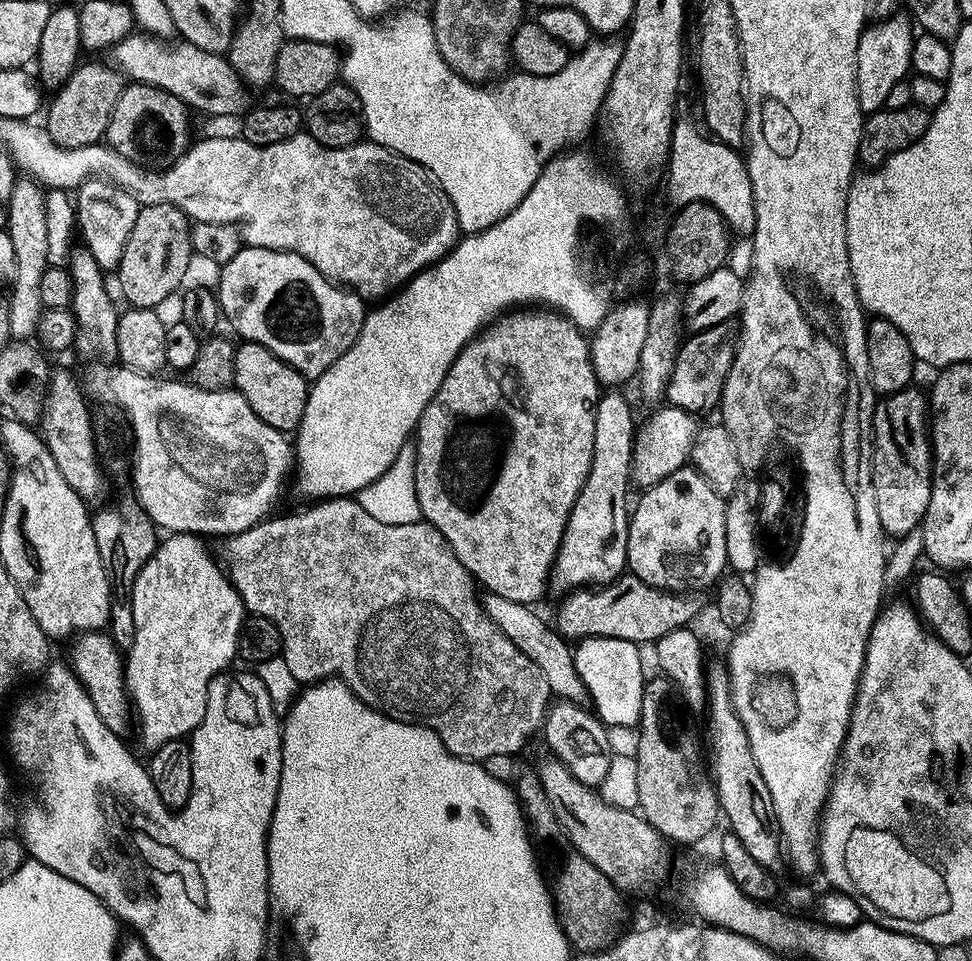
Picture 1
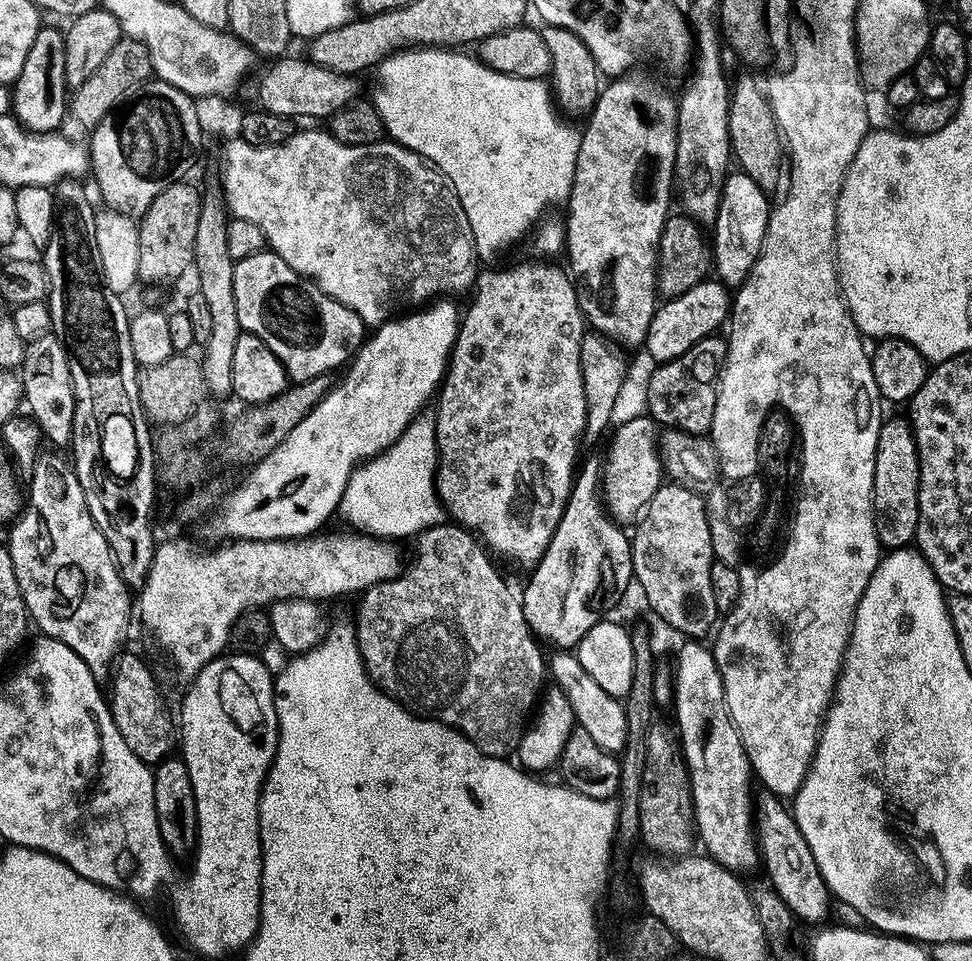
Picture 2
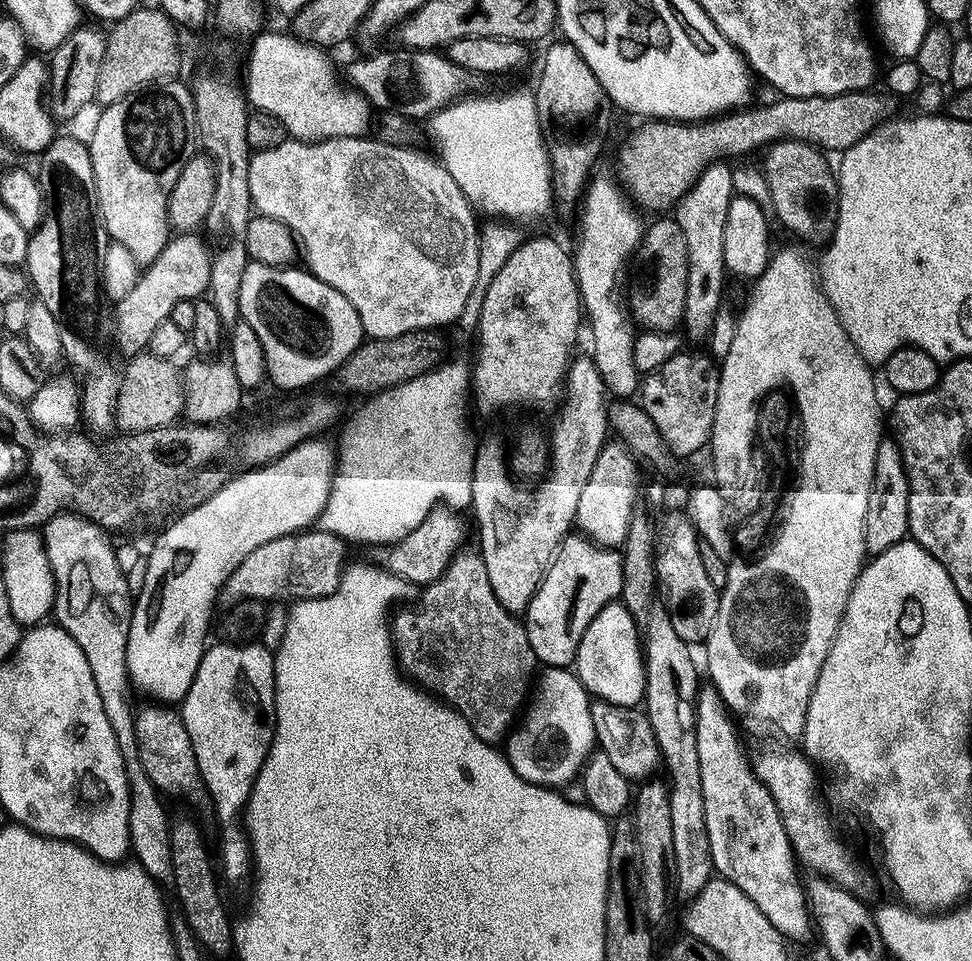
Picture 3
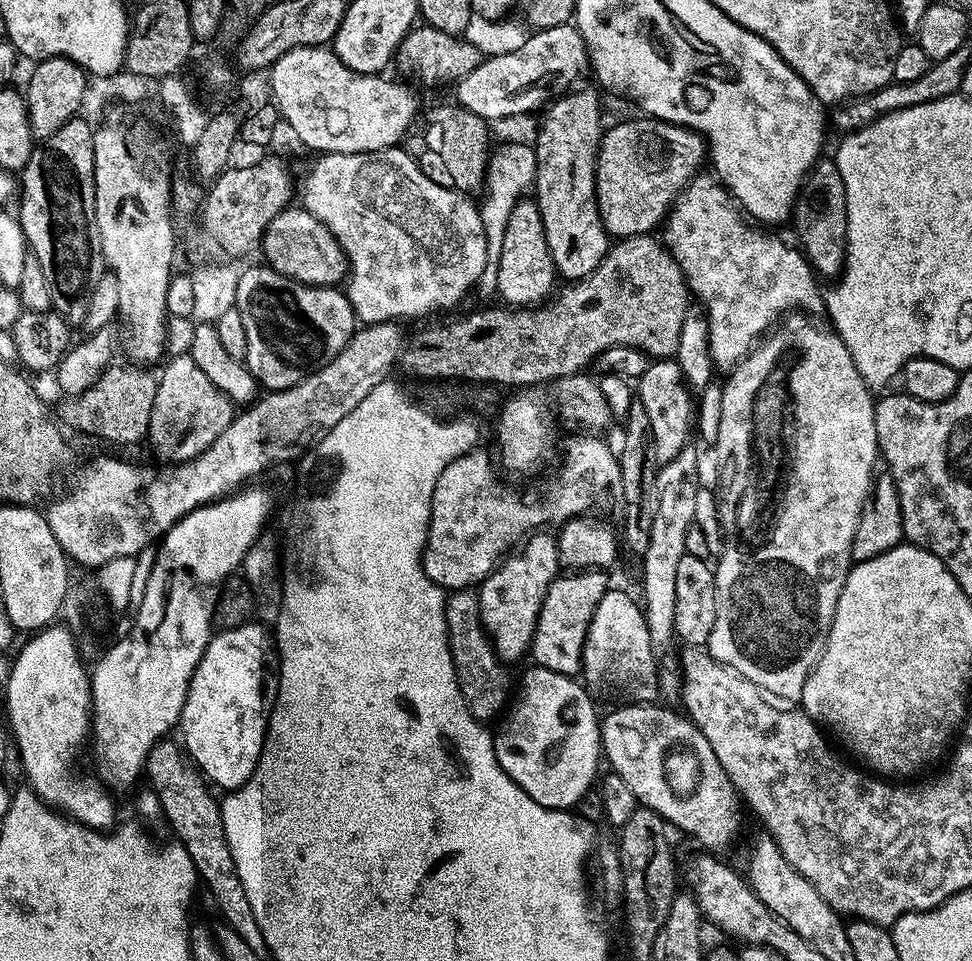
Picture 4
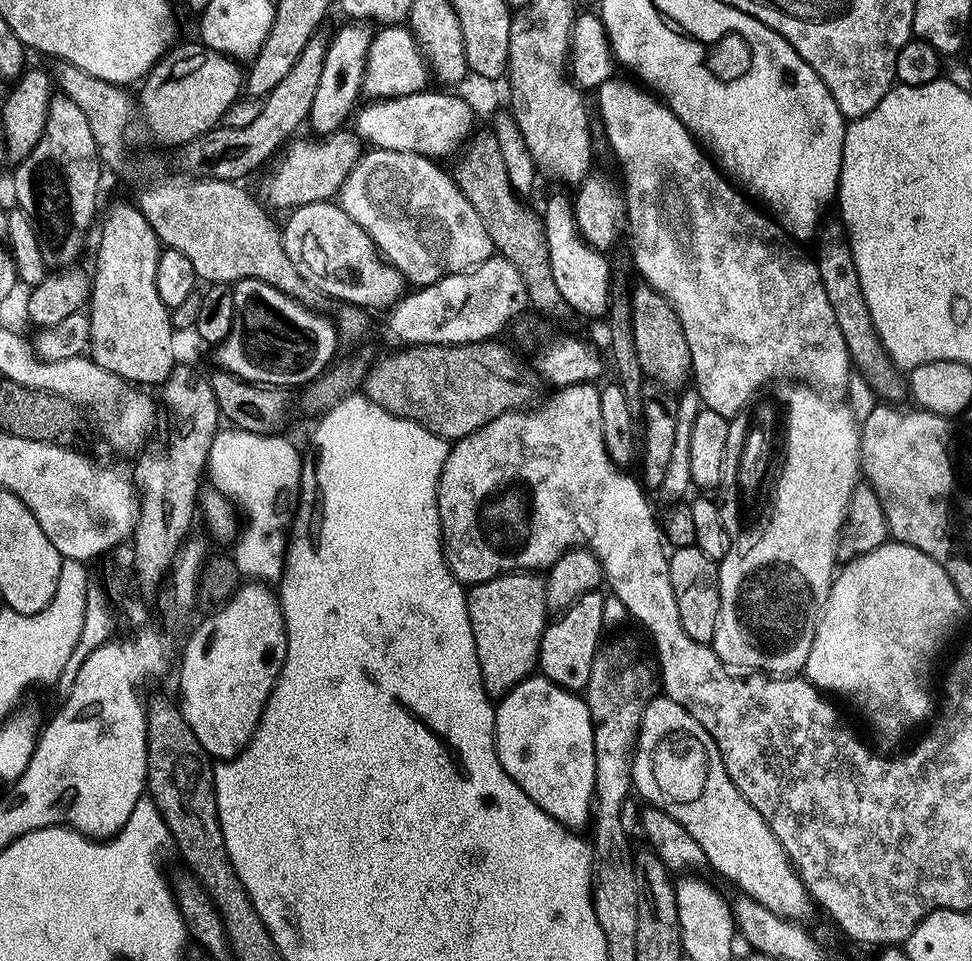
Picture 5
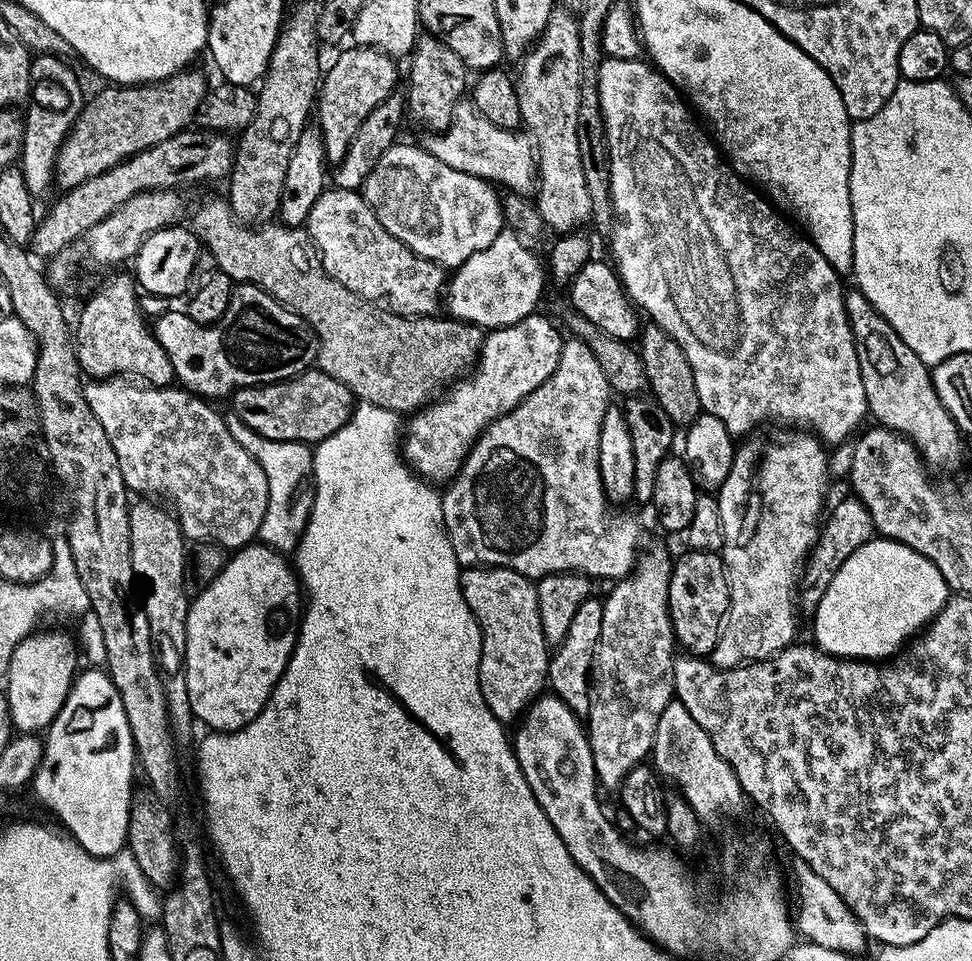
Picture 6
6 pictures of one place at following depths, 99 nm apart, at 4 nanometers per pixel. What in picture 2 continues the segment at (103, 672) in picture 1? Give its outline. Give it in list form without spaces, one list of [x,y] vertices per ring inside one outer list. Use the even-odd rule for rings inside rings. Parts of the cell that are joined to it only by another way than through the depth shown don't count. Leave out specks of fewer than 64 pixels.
[[[128,650],[121,651],[115,659],[114,667],[111,669],[110,685],[112,693],[107,693],[106,699],[111,710],[112,720],[118,726],[123,741],[140,760],[154,766],[167,759],[173,751],[174,722],[166,712],[164,700],[160,697],[160,690],[156,686],[156,680],[148,669],[148,664],[140,656]]]

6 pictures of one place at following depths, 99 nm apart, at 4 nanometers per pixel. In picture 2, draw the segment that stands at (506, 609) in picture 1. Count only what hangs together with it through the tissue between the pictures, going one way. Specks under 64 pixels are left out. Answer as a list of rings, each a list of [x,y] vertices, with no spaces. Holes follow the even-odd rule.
[[[556,650],[550,656],[550,676],[554,679],[555,687],[562,689],[572,707],[572,713],[576,724],[582,730],[594,738],[594,742],[602,750],[611,754],[620,754],[627,744],[627,715],[624,712],[624,705],[617,697],[606,694],[590,674],[582,666],[580,659],[576,657],[575,651]]]

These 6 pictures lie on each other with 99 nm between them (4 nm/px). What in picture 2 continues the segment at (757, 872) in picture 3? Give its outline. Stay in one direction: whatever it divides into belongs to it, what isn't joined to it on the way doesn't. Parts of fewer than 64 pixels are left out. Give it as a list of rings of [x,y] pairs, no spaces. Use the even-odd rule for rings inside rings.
[[[688,638],[676,652],[674,663],[674,709],[676,708],[676,724],[678,740],[682,745],[682,755],[688,770],[688,782],[692,786],[692,812],[694,828],[698,840],[704,843],[703,851],[719,862],[723,868],[737,874],[745,874],[751,868],[759,869],[760,846],[754,827],[754,796],[752,800],[752,784],[754,773],[752,763],[748,760],[746,750],[740,741],[738,730],[734,726],[731,714],[728,713],[726,690],[722,682],[722,674],[718,670],[716,653],[696,638]]]

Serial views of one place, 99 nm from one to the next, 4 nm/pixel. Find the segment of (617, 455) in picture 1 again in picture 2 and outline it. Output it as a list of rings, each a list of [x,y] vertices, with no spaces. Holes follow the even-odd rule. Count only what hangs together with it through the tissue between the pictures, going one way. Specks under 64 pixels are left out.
[[[592,456],[586,460],[579,467],[576,479],[572,481],[568,505],[554,530],[554,538],[550,538],[550,546],[546,546],[542,558],[531,569],[532,577],[529,578],[524,592],[522,591],[526,622],[532,629],[532,635],[545,645],[553,644],[551,647],[556,650],[575,649],[585,634],[611,613],[608,611],[623,598],[624,591],[634,584],[629,533],[608,515],[608,509],[604,507],[601,457]]]

